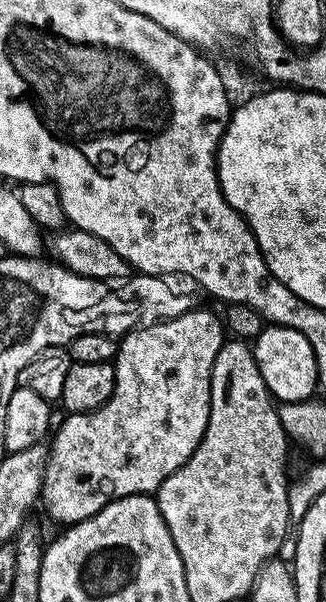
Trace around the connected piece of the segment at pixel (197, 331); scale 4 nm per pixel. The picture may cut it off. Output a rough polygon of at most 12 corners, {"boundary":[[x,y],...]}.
{"boundary":[[220,314],[118,342],[100,409],[50,438],[60,526],[154,494],[201,443]]}

